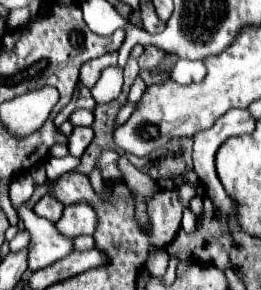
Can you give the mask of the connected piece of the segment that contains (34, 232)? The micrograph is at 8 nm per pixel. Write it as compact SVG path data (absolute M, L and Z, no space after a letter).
M21 204L19 206L19 218L25 224L25 230L31 234L29 240L29 254L27 254L27 264L29 264L29 272L45 268L49 264L53 264L55 260L67 256L69 252L73 252L71 248L71 238L61 236L53 222L39 218L29 206Z

